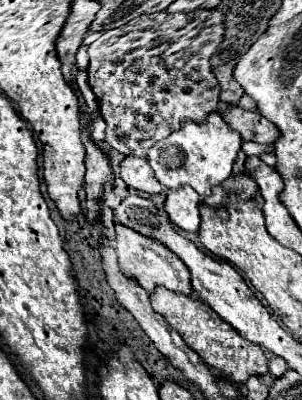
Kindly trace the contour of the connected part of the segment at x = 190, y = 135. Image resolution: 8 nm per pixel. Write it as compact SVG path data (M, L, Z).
M215 110L207 116L205 122L197 124L193 120L183 120L181 130L171 132L165 140L153 144L153 148L147 154L147 162L155 172L155 178L165 188L179 188L179 186L191 186L201 198L211 196L211 188L221 184L231 176L233 162L237 158L237 152L241 148L243 140L241 136L229 128L229 124L221 118L221 112Z

